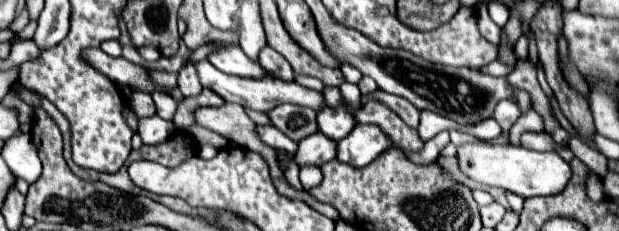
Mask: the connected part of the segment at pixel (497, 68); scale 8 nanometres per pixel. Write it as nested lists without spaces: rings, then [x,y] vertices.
[[[493,61],[493,63],[485,65],[485,67],[481,67],[479,71],[481,71],[481,73],[485,73],[485,75],[501,75],[501,77],[505,77],[511,69],[513,69],[513,67],[503,67],[503,63]]]

